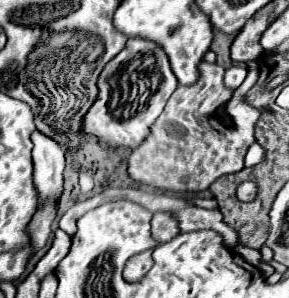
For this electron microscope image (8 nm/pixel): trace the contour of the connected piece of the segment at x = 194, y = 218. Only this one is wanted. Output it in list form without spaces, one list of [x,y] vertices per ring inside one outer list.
[[[150,193],[150,211],[172,211],[180,221],[180,231],[200,231],[200,229],[214,229],[218,231],[226,245],[234,249],[238,245],[238,231],[234,231],[230,225],[224,223],[220,209],[200,209],[190,203],[186,203],[180,197],[164,195],[164,193]]]

